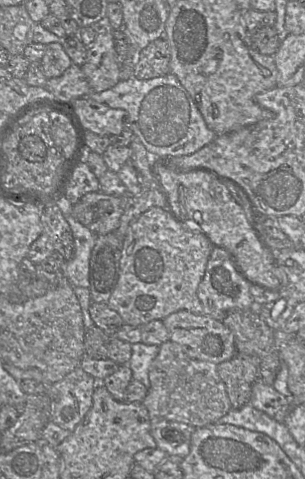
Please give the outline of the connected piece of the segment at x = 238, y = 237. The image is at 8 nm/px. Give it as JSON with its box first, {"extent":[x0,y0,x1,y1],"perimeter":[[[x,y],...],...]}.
{"extent":[156,165,280,290],"perimeter":[[[163,165],[158,166],[156,172],[173,210],[179,216],[196,222],[215,247],[225,249],[234,259],[237,272],[246,281],[270,290],[280,287],[273,254],[256,234],[245,209],[233,197],[229,187],[204,172],[179,173]]]}

